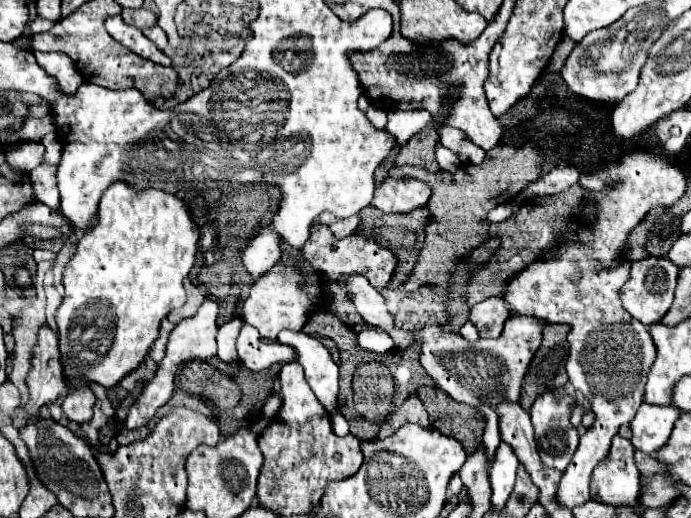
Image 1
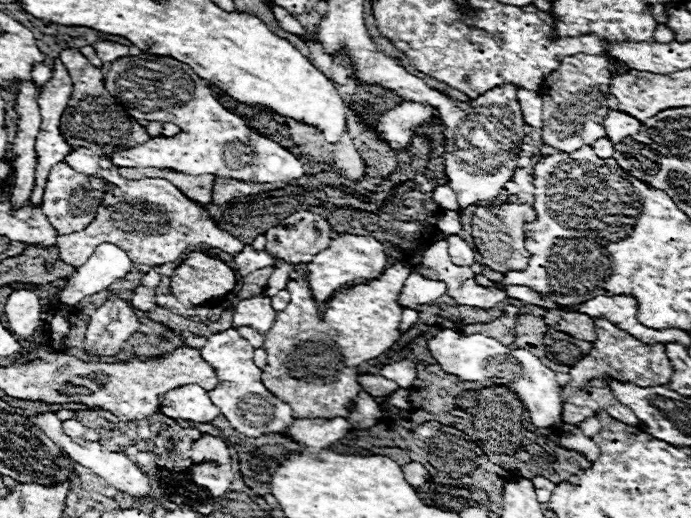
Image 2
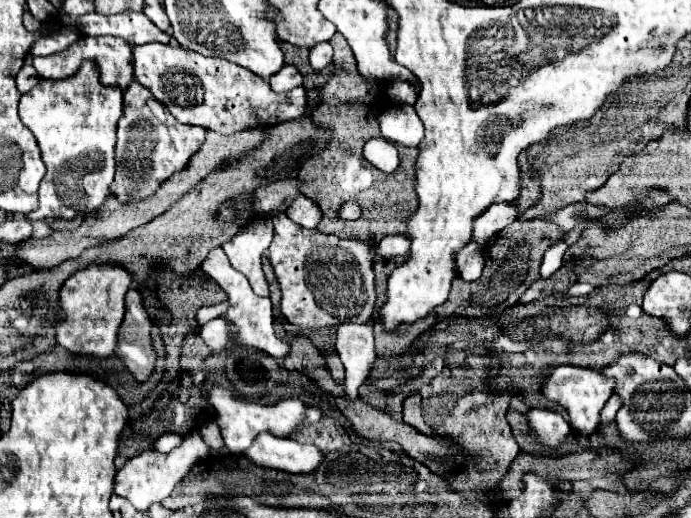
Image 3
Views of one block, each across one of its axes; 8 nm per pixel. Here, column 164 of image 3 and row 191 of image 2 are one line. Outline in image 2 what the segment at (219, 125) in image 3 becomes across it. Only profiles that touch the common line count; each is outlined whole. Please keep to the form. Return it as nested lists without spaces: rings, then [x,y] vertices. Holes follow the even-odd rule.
[[[60,162],[50,170],[50,176],[44,188],[44,200],[40,208],[50,220],[50,224],[54,224],[58,234],[70,234],[70,232],[78,232],[86,228],[94,220],[104,194],[106,194],[106,182],[102,178],[78,174],[66,162]]]

